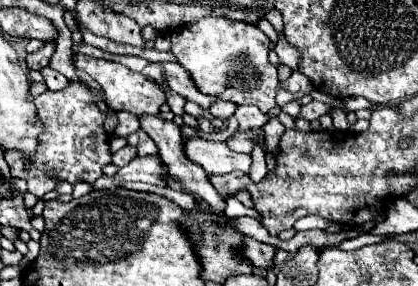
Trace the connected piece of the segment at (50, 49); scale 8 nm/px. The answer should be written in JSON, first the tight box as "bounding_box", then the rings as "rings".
{"bounding_box":[27,40,55,70],"rings":[[[51,40],[43,42],[43,48],[41,50],[37,50],[37,52],[33,52],[33,54],[27,56],[27,66],[29,68],[35,68],[35,70],[41,70],[43,66],[49,64],[53,52],[55,52],[55,44]]]}

